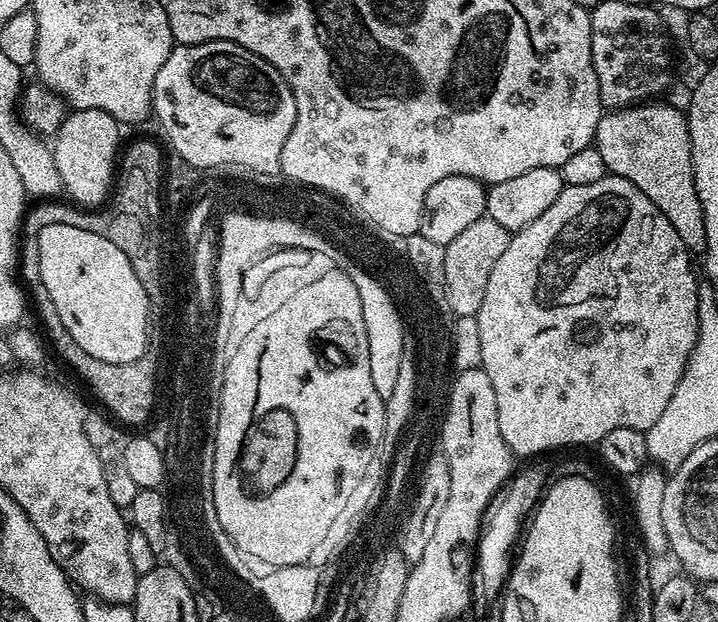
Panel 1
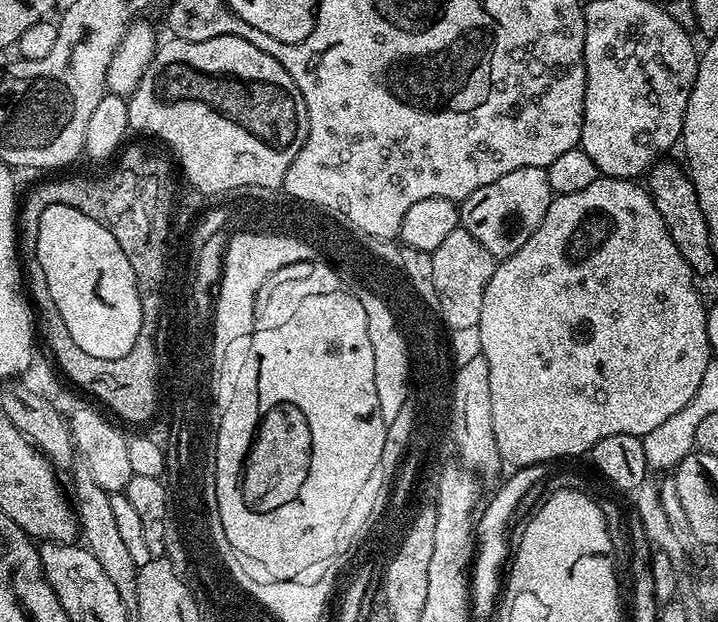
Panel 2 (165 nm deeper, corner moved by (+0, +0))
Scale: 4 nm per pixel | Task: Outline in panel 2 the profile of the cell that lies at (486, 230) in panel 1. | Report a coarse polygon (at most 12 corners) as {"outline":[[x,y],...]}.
{"outline":[[465,228],[435,248],[451,333],[479,325],[498,263]]}

